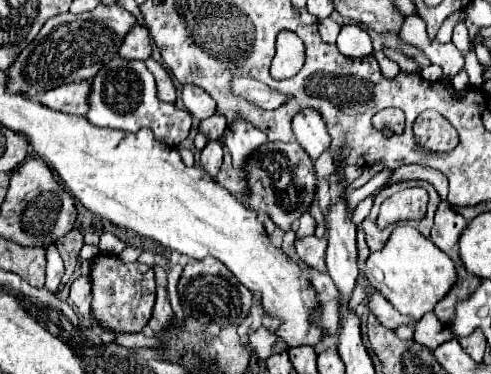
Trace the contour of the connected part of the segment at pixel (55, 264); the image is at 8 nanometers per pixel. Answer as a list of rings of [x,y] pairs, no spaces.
[[[52,243],[46,247],[46,259],[47,259],[47,290],[57,290],[59,282],[61,282],[61,276],[63,276],[63,260],[57,252],[57,246]]]

